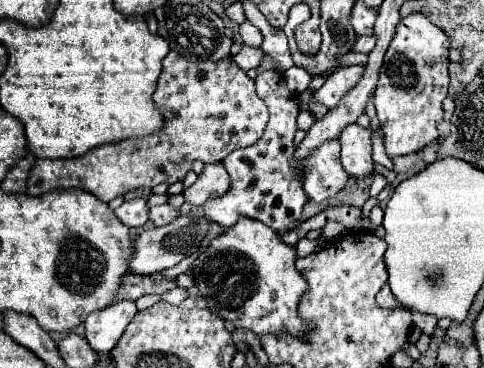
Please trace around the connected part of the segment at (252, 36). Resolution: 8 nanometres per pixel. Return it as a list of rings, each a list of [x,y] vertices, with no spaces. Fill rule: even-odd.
[[[245,21],[245,23],[239,27],[239,35],[241,35],[241,39],[243,39],[243,45],[259,47],[259,45],[263,43],[261,31],[259,31],[255,25],[251,25],[249,21]]]

